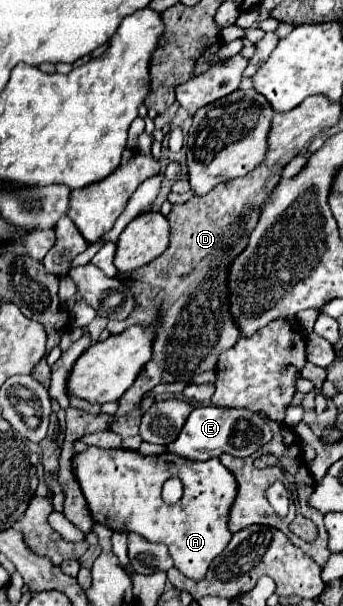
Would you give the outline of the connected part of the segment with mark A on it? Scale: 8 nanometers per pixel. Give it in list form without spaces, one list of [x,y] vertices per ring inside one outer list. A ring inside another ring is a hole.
[[[89,445],[85,451],[75,453],[71,457],[71,467],[81,485],[95,523],[101,523],[111,531],[137,533],[151,543],[167,545],[175,567],[189,579],[203,579],[211,561],[227,547],[233,537],[233,533],[229,531],[229,513],[237,497],[237,481],[235,475],[219,459],[191,461],[173,453],[141,455],[139,451],[131,449],[103,449]],[[167,477],[179,477],[183,483],[183,497],[173,505],[167,505],[161,499],[161,487]]]

